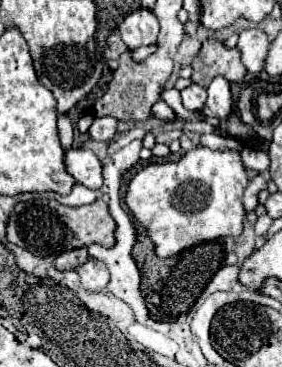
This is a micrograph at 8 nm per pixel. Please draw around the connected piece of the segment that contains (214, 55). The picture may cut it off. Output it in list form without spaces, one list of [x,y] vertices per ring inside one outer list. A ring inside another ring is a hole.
[[[217,39],[203,41],[191,67],[193,67],[191,79],[201,87],[209,87],[215,75],[223,75],[229,81],[251,81],[255,77],[245,69],[239,49],[227,49],[225,43]]]

